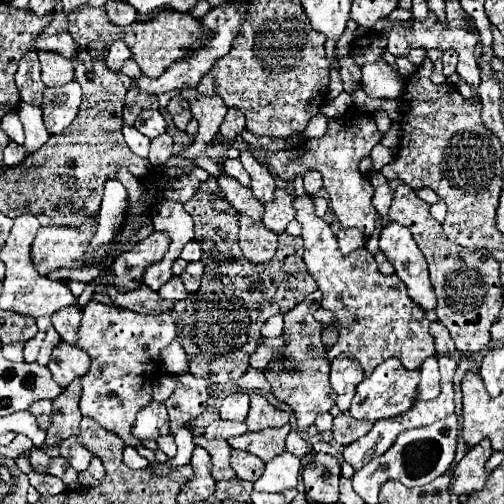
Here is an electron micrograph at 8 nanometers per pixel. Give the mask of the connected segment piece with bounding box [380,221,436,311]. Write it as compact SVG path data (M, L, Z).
M396 221L386 223L380 235L380 249L392 263L394 273L404 281L410 299L424 311L434 309L436 295L430 285L428 265L410 231Z

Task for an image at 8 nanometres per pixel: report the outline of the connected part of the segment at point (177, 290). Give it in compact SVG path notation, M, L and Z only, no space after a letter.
M172 277L168 283L164 283L158 291L160 297L164 299L170 299L170 301L178 301L178 299L186 299L188 297L188 291L184 289L180 277Z

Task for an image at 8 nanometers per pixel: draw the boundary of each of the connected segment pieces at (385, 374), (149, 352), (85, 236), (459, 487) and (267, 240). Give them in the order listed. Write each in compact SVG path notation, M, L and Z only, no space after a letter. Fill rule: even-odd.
M388 359L382 365L378 365L374 369L374 373L358 385L356 397L354 397L348 413L356 419L368 419L368 421L402 415L412 407L412 401L416 399L416 393L418 393L416 391L418 383L420 383L420 371L406 369L398 359Z
M90 301L84 307L84 317L82 317L78 335L80 335L80 339L76 345L80 349L84 349L92 359L88 373L82 377L82 399L80 399L82 415L94 419L96 423L100 423L100 427L108 429L110 433L116 433L124 441L124 445L140 447L142 441L134 439L134 435L132 435L132 423L136 419L136 413L144 405L150 403L152 385L156 383L154 379L158 379L158 375L160 375L160 371L158 371L160 369L160 351L176 337L176 323L172 321L172 317L168 313L142 315L142 313L134 313L134 311L117 307L106 307L102 303Z
M96 219L84 221L80 227L40 227L32 243L32 261L40 275L56 269L74 269L76 261L84 261L86 247L96 231Z
M484 439L480 445L474 445L468 449L468 453L462 457L462 461L454 467L454 477L450 483L450 493L464 497L472 491L480 491L486 483L486 461L492 453L490 441Z
M238 215L238 241L244 257L252 263L266 263L274 257L278 247L276 233L268 231L262 221L252 221L250 217Z

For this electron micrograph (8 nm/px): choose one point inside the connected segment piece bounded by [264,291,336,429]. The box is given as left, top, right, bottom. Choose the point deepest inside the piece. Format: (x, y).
(298, 376)

